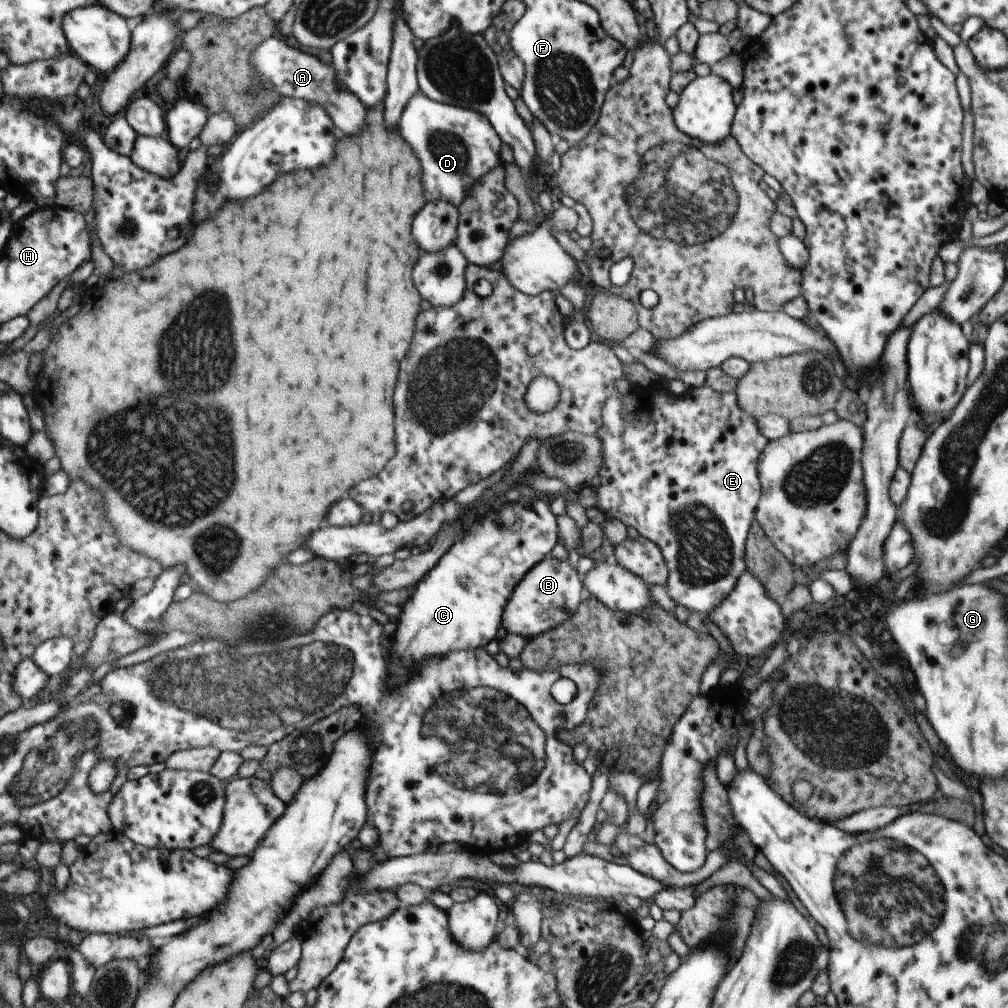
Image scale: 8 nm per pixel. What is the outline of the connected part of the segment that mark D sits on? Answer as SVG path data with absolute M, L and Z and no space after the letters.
M414 96L408 102L404 114L400 116L400 134L404 136L404 140L414 148L414 152L420 158L422 174L424 174L422 182L424 182L424 188L426 188L427 202L445 200L455 207L460 206L469 193L469 188L478 183L498 163L502 162L500 148L502 148L503 140L494 130L487 116L464 107L432 102L430 98L424 98L424 96Z

